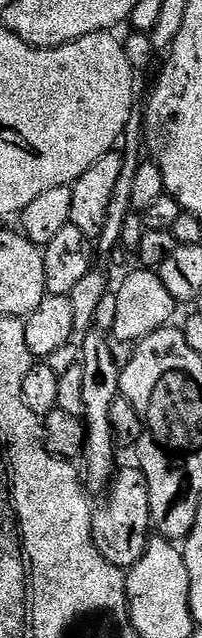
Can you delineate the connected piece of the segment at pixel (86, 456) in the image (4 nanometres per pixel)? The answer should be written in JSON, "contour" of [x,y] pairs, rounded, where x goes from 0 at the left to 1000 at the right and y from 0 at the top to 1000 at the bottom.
{"contour":[[[446,519],[416,524],[411,545],[401,549],[396,572],[411,575],[411,638],[421,639],[421,707],[411,712],[411,724],[421,723],[421,735],[411,729],[411,754],[446,768],[500,766],[515,768],[540,755],[559,752],[569,740],[569,727],[559,729],[559,704],[569,705],[569,693],[559,688],[559,677],[550,676],[550,650],[540,639],[559,627],[599,614],[599,580],[604,574],[579,572],[579,560],[559,555],[559,547],[540,542],[545,530],[485,519]]]}

